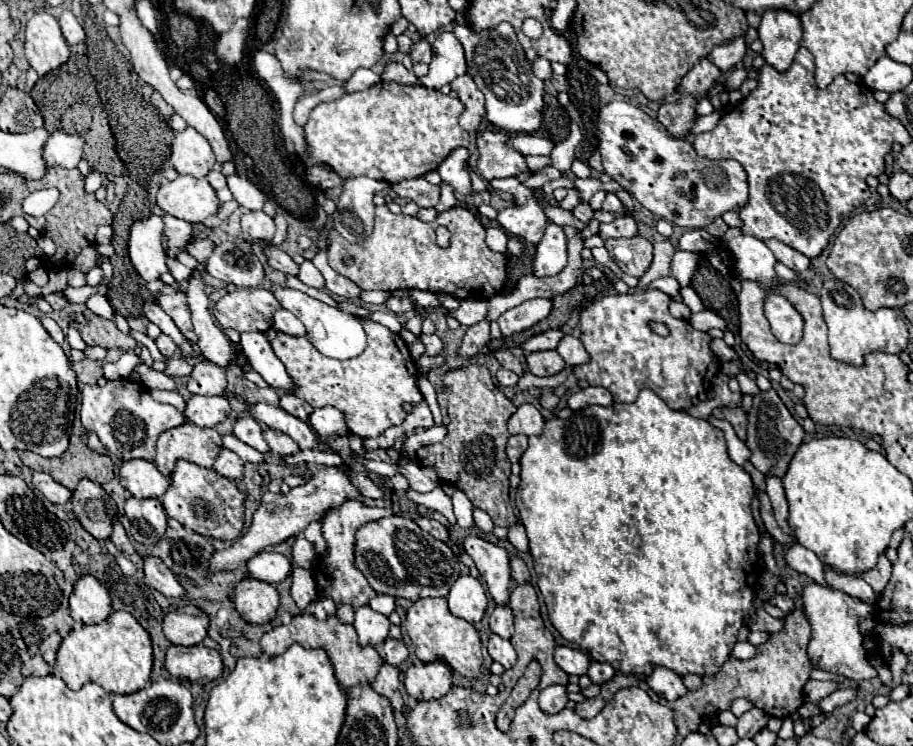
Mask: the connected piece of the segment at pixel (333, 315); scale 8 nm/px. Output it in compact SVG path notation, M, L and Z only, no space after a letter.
M272 284L272 294L278 298L280 306L290 310L292 314L296 314L308 332L308 338L312 340L312 344L316 346L316 350L328 358L336 358L336 360L348 360L348 358L356 358L364 352L366 348L366 334L364 328L360 324L360 320L352 314L340 312L338 308L332 308L320 300L314 300L298 290L292 290L288 286L280 286L280 284Z

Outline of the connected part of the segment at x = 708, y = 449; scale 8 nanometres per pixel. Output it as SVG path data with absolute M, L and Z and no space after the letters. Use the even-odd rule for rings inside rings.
M644 388L636 402L614 404L610 408L590 406L574 412L568 420L552 418L544 424L540 436L532 436L526 452L520 458L520 486L516 490L516 506L522 524L528 534L530 552L534 558L534 570L538 574L538 588L544 596L548 620L560 632L562 638L578 644L594 660L608 662L614 670L624 674L648 676L652 666L666 666L676 674L700 674L708 676L718 672L720 664L732 652L738 630L746 616L754 614L752 596L756 582L756 566L759 559L760 532L752 518L750 502L754 498L754 484L748 472L734 464L726 450L726 440L720 430L700 418L692 418L686 412L672 410L652 390Z

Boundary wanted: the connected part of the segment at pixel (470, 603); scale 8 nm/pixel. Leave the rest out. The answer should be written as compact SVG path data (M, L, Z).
M470 574L460 576L454 582L446 600L448 600L450 612L458 618L468 620L470 624L478 624L486 612L486 606L488 606L484 586L480 584L480 580L472 578Z

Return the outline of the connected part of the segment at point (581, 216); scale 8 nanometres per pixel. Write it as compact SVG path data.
M578 204L574 210L572 210L572 216L578 218L582 224L588 224L594 216L594 210L590 208L590 204Z

